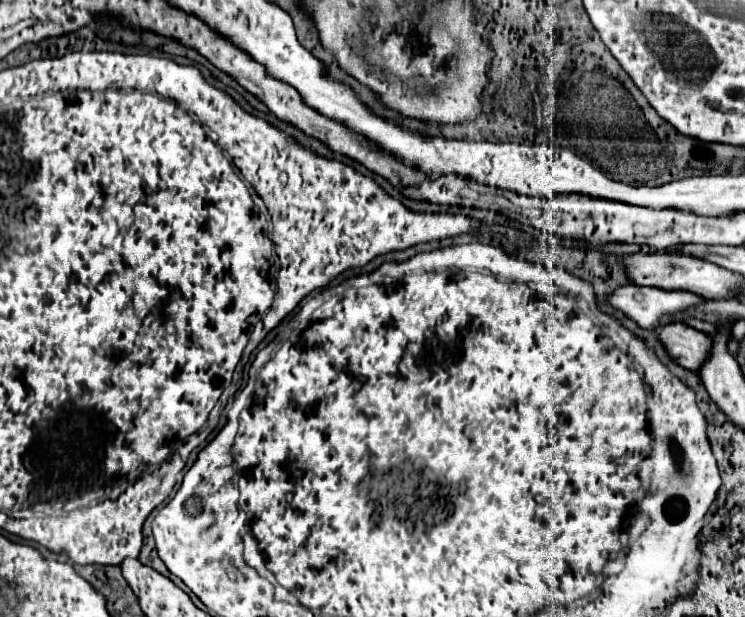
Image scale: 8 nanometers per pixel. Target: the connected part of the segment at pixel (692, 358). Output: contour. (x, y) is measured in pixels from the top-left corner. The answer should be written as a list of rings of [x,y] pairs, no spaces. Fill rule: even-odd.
[[[672,322],[658,328],[658,336],[668,348],[670,356],[692,372],[700,372],[700,364],[706,362],[712,350],[712,336],[690,328],[682,322]]]

